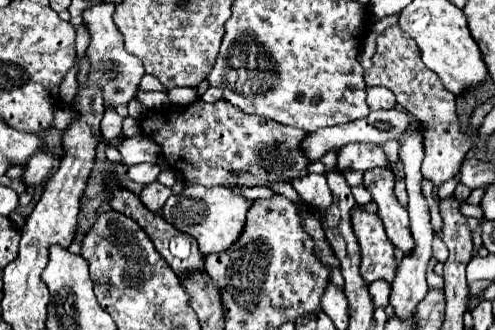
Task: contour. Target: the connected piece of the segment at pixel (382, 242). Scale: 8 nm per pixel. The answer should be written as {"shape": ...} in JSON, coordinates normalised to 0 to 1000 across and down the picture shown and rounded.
{"shape":[[[721,621],[709,639],[709,682],[729,748],[725,833],[737,845],[737,858],[766,845],[790,858],[802,821],[798,748],[786,736],[778,688],[770,688],[770,664]]]}

